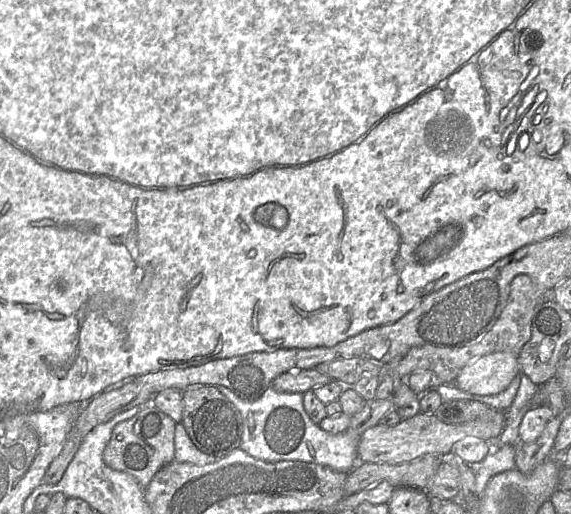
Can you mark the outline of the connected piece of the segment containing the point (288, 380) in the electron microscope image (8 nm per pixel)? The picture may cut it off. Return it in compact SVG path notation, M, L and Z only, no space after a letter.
M315 368L286 371L278 375L271 386L278 392L304 393L316 386L331 382L333 379Z

